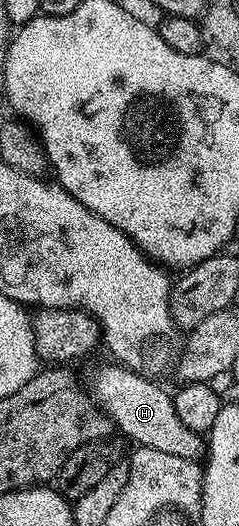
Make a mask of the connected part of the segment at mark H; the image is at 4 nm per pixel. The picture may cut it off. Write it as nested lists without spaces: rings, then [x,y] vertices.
[[[117,362],[102,364],[90,376],[88,391],[94,398],[94,403],[114,424],[115,429],[127,441],[135,440],[135,445],[152,450],[160,450],[164,454],[176,454],[176,458],[188,458],[198,462],[208,451],[207,441],[203,433],[188,430],[180,418],[176,418],[176,406],[173,395],[161,388],[154,378],[141,376],[131,368],[124,368]]]

